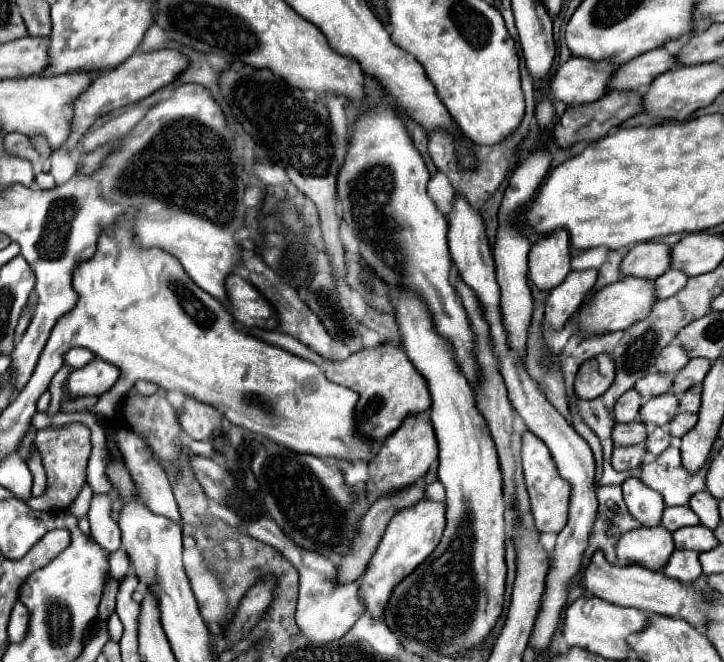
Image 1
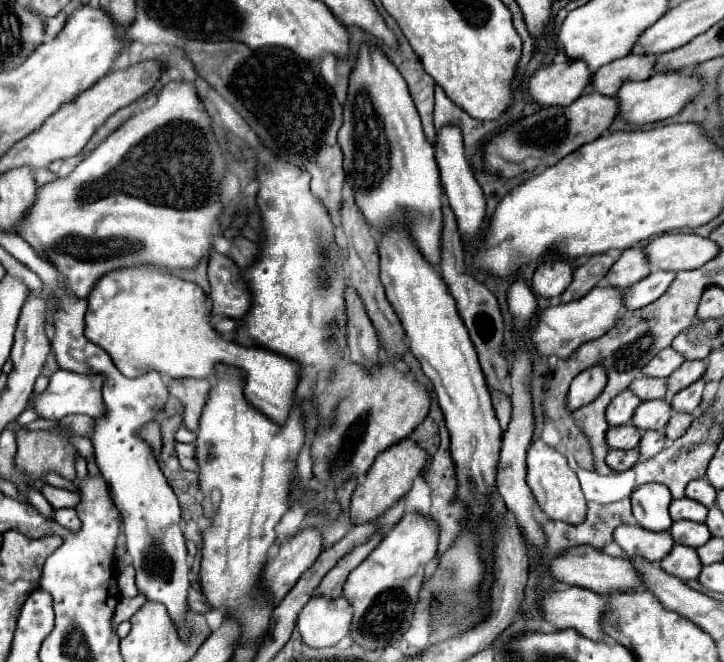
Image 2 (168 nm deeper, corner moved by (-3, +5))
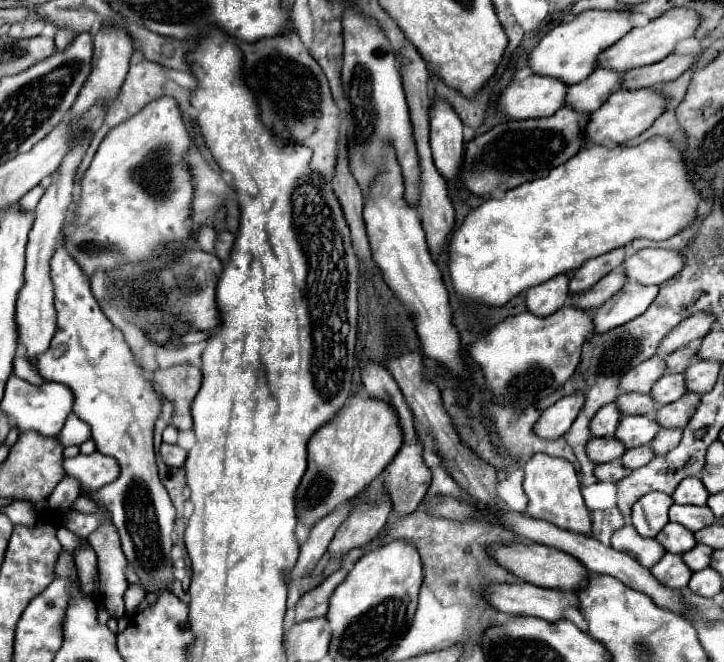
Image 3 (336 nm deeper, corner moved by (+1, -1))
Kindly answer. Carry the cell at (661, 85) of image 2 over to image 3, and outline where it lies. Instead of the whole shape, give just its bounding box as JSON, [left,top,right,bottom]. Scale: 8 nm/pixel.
[586,89,668,145]

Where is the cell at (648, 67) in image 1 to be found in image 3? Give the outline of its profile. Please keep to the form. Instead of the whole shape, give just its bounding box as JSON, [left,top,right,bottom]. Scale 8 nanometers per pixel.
[564,69,622,113]

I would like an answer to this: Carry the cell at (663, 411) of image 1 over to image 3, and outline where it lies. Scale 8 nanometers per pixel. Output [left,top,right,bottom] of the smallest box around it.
[616,415,660,449]

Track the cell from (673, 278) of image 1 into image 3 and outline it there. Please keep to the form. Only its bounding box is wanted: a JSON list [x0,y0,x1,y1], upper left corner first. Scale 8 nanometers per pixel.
[592,283,658,333]

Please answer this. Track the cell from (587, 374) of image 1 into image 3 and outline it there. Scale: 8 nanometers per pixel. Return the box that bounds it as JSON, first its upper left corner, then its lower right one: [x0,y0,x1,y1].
[534,393,584,439]

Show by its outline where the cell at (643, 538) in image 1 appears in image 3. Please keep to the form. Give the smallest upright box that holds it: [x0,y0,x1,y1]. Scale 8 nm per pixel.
[612,525,666,569]

